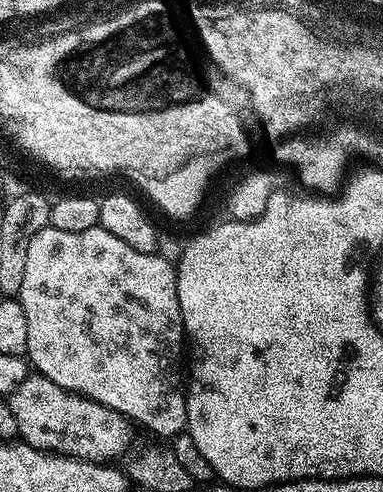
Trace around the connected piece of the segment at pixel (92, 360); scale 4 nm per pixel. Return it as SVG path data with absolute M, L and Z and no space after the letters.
M46 227L40 229L34 237L30 237L25 242L23 248L27 251L27 263L23 270L23 287L19 294L19 300L23 307L23 315L27 315L27 360L34 370L40 376L51 379L53 383L59 383L64 389L69 389L72 393L81 393L84 397L90 397L93 401L103 403L107 407L111 407L115 411L124 413L131 421L140 425L146 425L153 433L158 433L158 438L161 439L172 439L177 436L178 433L182 432L186 428L187 422L185 420L185 399L187 396L186 386L183 384L183 377L181 381L181 340L186 340L187 334L185 331L185 324L181 318L181 308L179 307L179 291L177 290L177 271L174 262L169 262L167 258L161 257L160 252L156 253L140 253L135 251L135 247L127 247L127 243L123 243L123 239L115 239L115 235L111 235L111 231L107 231L103 228L88 229L87 231L59 231L52 227Z

